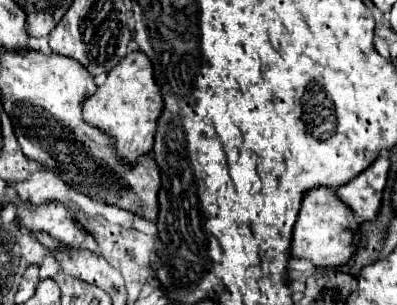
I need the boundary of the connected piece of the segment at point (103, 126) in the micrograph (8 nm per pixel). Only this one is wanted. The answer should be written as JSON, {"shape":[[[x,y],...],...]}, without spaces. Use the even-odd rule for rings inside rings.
{"shape":[[[143,52],[127,54],[107,76],[107,82],[97,88],[83,104],[83,120],[109,138],[113,138],[113,148],[125,164],[135,164],[143,154],[149,154],[153,148],[153,136],[157,128],[157,118],[161,114],[163,100],[153,80],[153,66]]]}

